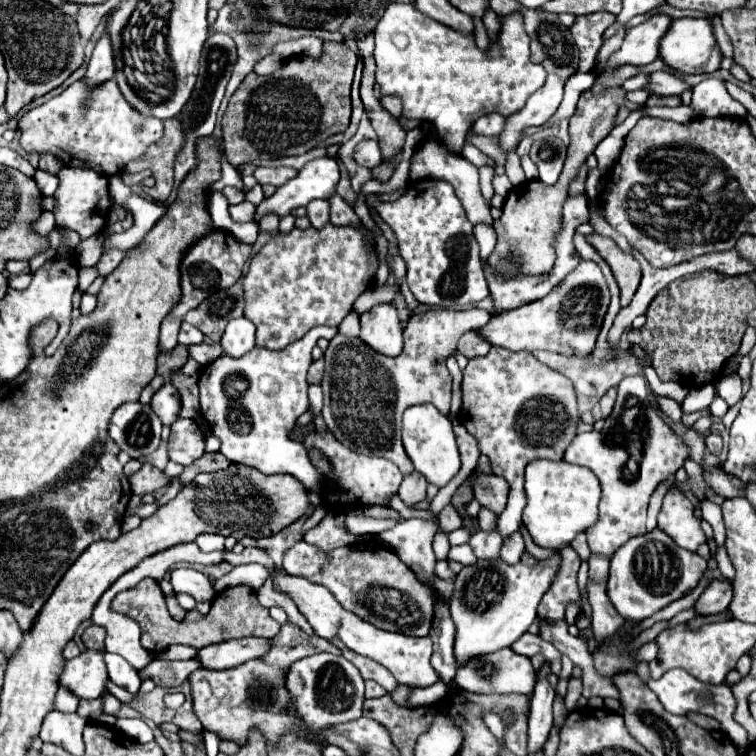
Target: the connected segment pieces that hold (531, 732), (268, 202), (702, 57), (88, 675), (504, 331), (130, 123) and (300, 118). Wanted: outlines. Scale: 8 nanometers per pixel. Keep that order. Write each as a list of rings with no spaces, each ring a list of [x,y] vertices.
[[[544,663],[538,671],[536,687],[530,697],[530,715],[528,715],[528,753],[534,753],[544,747],[548,733],[552,729],[552,701],[554,689],[548,683],[550,663]]]
[[[322,157],[322,159],[308,161],[294,179],[278,187],[272,197],[266,197],[256,207],[254,221],[258,223],[268,213],[286,217],[292,213],[292,209],[300,205],[308,205],[314,199],[328,199],[336,191],[336,185],[338,185],[336,159]]]
[[[708,17],[702,19],[674,19],[668,33],[660,43],[660,57],[680,73],[714,73],[720,69],[722,53],[716,43],[716,35],[712,31],[712,23]]]
[[[86,649],[72,661],[66,661],[66,669],[60,677],[60,685],[68,687],[80,699],[100,697],[108,683],[108,671],[104,671],[104,651]]]
[[[582,261],[576,271],[558,283],[544,299],[518,307],[516,311],[504,311],[504,315],[492,315],[490,321],[478,329],[478,335],[490,345],[510,351],[548,349],[564,355],[590,355],[608,303],[610,291],[600,267],[592,261]]]
[[[78,79],[58,97],[26,111],[20,121],[20,145],[26,153],[50,153],[64,165],[90,167],[100,175],[116,175],[130,161],[138,161],[150,143],[162,137],[164,121],[154,115],[140,115],[122,95],[118,83],[110,79],[100,87],[88,87],[84,79]]]
[[[324,41],[318,59],[296,55],[270,77],[250,73],[234,91],[222,117],[226,161],[238,167],[254,159],[266,161],[284,155],[302,155],[344,131],[350,123],[350,85],[356,61],[356,53],[352,53],[344,41]]]

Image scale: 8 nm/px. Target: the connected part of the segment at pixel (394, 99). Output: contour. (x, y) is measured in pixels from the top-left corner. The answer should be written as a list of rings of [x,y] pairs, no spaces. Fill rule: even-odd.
[[[384,95],[380,101],[382,101],[382,107],[390,111],[392,117],[398,119],[402,115],[402,99],[398,95]]]

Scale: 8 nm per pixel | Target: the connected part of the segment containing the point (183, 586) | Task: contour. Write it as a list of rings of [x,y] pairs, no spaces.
[[[186,567],[174,569],[170,575],[170,583],[176,593],[188,593],[196,601],[212,601],[216,595],[216,591],[208,583],[206,575],[200,571],[194,571],[194,569],[186,569]]]

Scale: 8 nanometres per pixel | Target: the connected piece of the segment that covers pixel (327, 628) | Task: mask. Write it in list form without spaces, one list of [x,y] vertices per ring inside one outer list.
[[[274,569],[272,575],[274,575],[276,587],[294,599],[300,613],[308,619],[308,623],[312,625],[316,635],[320,635],[324,639],[334,639],[334,637],[342,639],[342,643],[348,649],[384,665],[396,677],[396,681],[402,685],[428,687],[428,685],[434,685],[436,681],[440,681],[440,677],[436,675],[436,669],[430,663],[430,657],[432,657],[430,637],[408,637],[402,633],[390,633],[390,631],[376,629],[368,621],[362,621],[358,615],[342,609],[340,603],[334,599],[334,595],[330,595],[330,591],[324,585],[310,583],[304,577],[286,575],[286,571],[278,571],[278,569]]]

